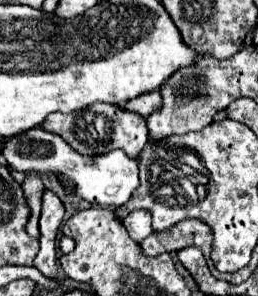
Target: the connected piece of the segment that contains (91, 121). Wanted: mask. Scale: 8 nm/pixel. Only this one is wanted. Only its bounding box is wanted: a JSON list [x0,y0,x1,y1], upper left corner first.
[43,103,149,157]

